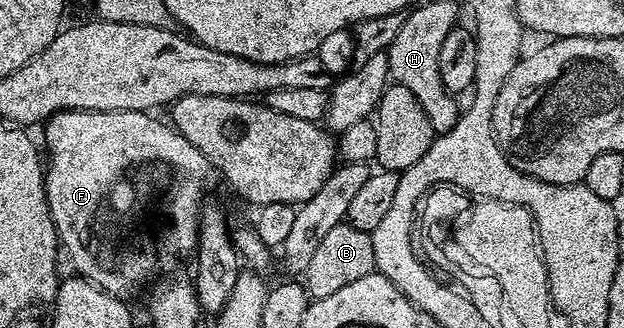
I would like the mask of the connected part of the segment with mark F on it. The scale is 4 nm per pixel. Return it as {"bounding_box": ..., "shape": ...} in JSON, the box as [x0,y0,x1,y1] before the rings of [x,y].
{"bounding_box":[45,109,212,302],"shape":[[[65,109],[62,113],[55,113],[49,121],[45,122],[46,149],[50,152],[48,168],[45,170],[46,202],[58,232],[61,248],[70,256],[70,265],[75,274],[92,282],[96,287],[103,289],[108,295],[118,297],[129,302],[146,285],[146,280],[154,273],[154,264],[158,261],[158,248],[162,245],[162,233],[166,233],[166,249],[174,257],[186,257],[195,252],[198,247],[198,218],[202,216],[206,197],[206,184],[210,181],[212,166],[210,158],[205,157],[184,135],[174,128],[173,124],[165,120],[157,121],[157,116],[149,112],[140,111],[84,111],[83,109]]]}

